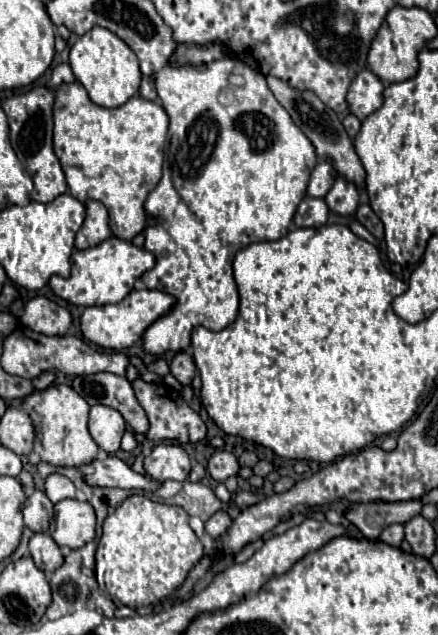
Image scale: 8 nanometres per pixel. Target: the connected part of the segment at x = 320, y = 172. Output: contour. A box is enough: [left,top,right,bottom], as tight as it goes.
[308,162,338,198]

